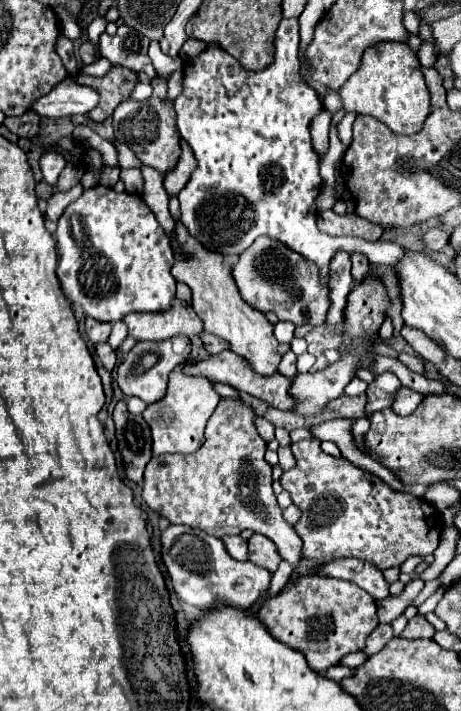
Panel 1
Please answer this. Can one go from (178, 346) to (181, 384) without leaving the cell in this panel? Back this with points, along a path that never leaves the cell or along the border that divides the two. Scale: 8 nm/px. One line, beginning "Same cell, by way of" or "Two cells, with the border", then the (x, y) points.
Two cells, with the border (147, 405), (158, 403), (160, 400), (164, 399), (164, 396), (166, 396), (167, 392), (167, 383), (169, 380), (169, 375), (177, 367), (179, 367)

